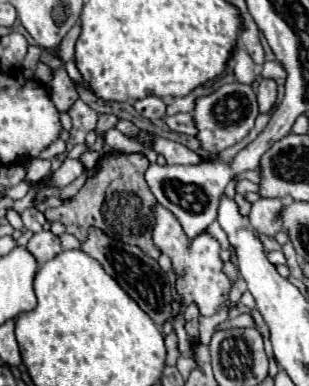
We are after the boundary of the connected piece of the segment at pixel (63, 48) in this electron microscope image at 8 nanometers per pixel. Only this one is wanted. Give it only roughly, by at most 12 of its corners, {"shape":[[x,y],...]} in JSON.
{"shape":[[80,26],[64,36],[54,48],[62,64],[74,58],[74,42],[80,36]]}

